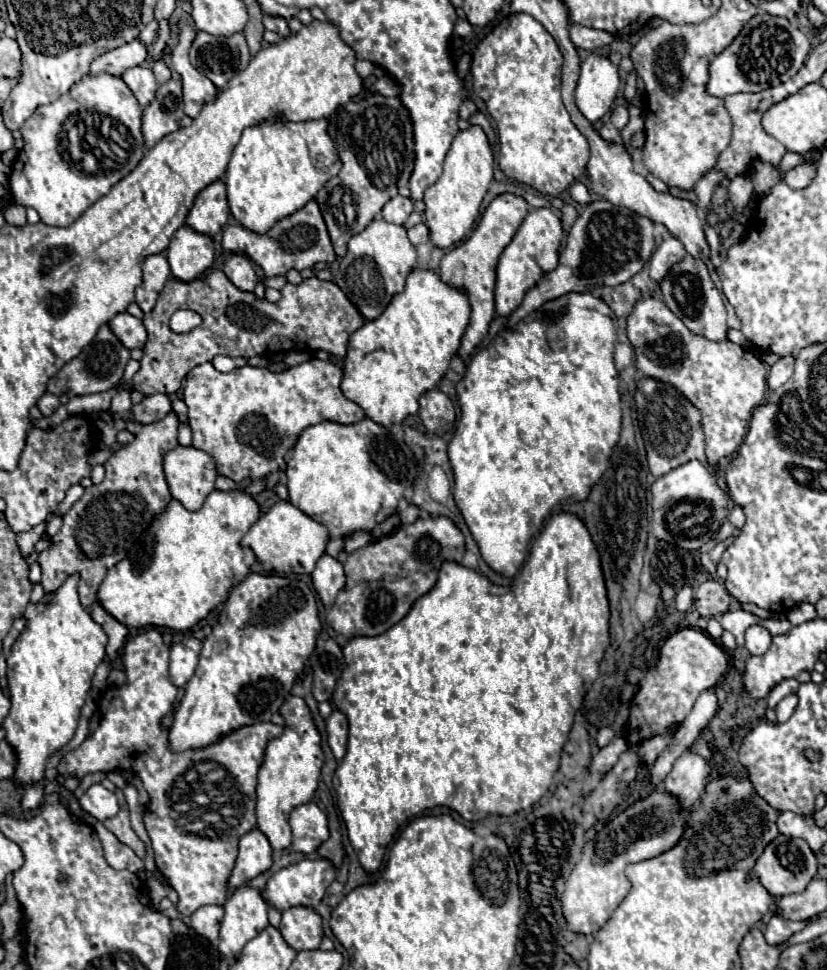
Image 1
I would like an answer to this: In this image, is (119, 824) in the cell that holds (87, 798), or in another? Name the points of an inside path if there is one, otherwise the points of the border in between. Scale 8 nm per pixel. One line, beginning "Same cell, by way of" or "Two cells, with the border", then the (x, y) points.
Two cells, with the border (102, 822), (105, 822), (107, 819), (115, 817), (115, 815), (117, 815), (117, 813), (120, 811), (120, 805), (117, 796), (115, 795), (115, 792)

